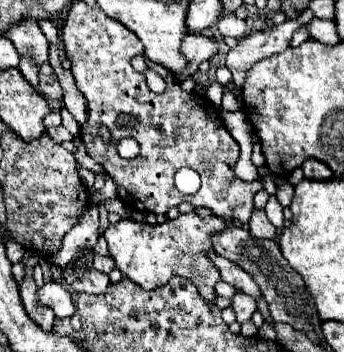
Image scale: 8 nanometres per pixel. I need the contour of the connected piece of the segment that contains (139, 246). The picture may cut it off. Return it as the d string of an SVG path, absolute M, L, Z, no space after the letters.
M191 211L191 213L179 215L177 219L167 219L161 225L149 225L149 223L139 223L139 221L133 221L133 219L121 219L117 225L109 225L105 229L103 237L107 239L109 255L115 259L117 269L127 279L131 279L133 283L141 285L143 289L155 289L155 287L167 283L169 277L183 275L183 277L191 279L199 287L199 293L207 301L213 301L215 299L215 283L221 279L221 275L219 275L219 269L209 261L209 251L213 249L211 247L211 233L219 233L219 231L225 231L225 229L227 229L225 219L215 217L215 215L211 215L211 217L199 217L199 215L195 215Z

